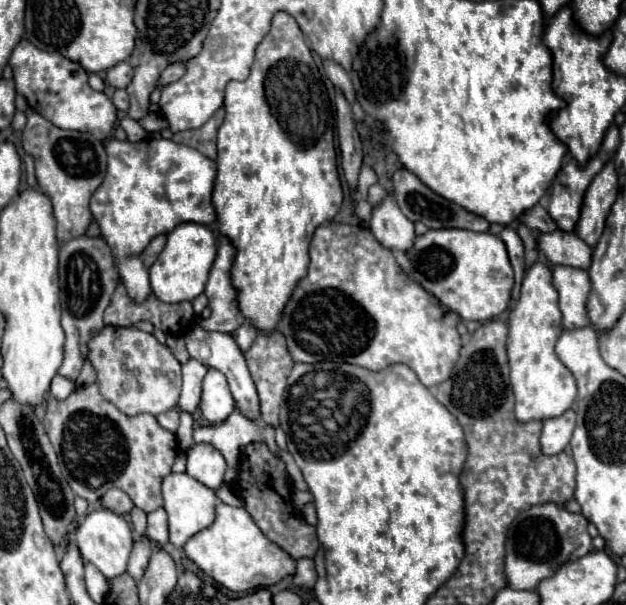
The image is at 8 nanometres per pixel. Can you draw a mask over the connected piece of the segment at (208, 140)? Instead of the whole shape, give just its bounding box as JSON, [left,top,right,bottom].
[173,109,225,159]

